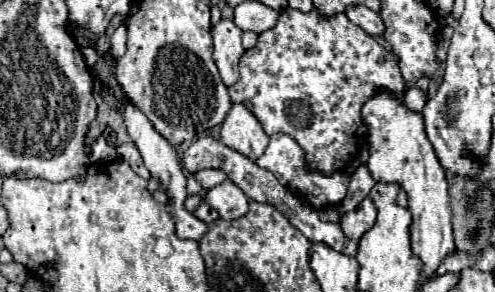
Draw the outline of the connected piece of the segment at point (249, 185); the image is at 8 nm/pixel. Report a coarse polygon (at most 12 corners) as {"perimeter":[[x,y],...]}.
{"perimeter":[[211,138],[181,164],[219,168],[255,202],[271,204],[311,242],[355,256],[339,224],[321,222],[269,170]]}

